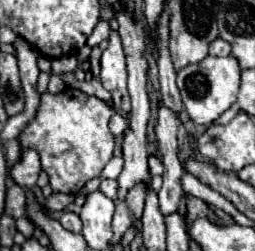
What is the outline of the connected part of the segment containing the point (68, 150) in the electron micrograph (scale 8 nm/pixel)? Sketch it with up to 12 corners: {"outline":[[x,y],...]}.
{"outline":[[75,88],[45,92],[23,148],[53,192],[101,176],[113,106]]}

